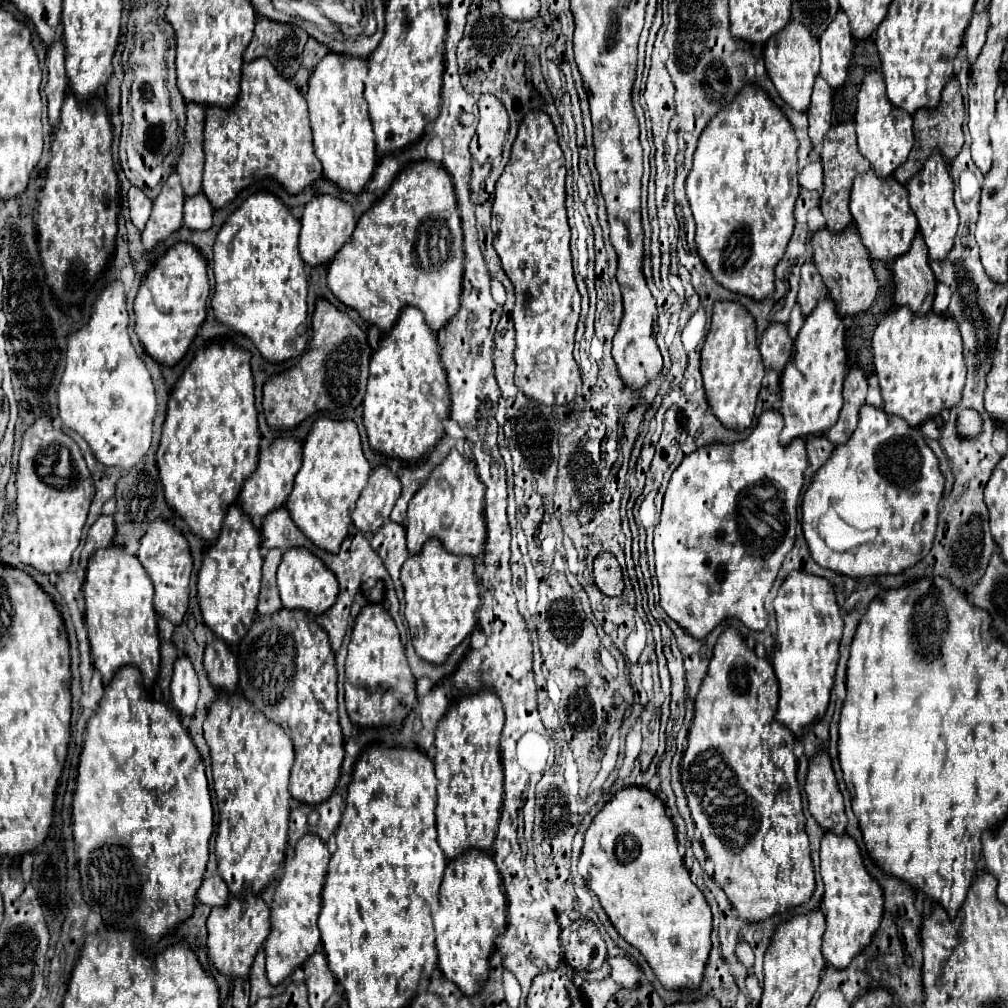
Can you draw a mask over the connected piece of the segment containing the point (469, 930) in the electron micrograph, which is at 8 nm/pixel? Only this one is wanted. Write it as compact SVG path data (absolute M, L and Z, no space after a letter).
M474 849L448 863L440 885L440 903L432 913L432 921L436 929L438 965L444 977L466 995L478 993L488 981L498 931L508 923L502 877L490 853Z

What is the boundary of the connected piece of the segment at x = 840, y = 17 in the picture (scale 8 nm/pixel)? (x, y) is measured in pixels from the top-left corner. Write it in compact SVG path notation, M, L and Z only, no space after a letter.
M838 11L834 21L820 37L820 53L822 53L820 73L832 89L838 89L846 83L852 51L854 51L854 39L850 33L848 17L846 13Z

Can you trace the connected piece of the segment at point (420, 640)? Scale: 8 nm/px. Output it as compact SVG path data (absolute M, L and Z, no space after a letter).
M430 539L418 555L408 557L404 563L400 573L406 591L404 615L412 633L412 645L424 661L444 665L450 653L474 631L482 595L472 567L470 557L450 555L438 539Z

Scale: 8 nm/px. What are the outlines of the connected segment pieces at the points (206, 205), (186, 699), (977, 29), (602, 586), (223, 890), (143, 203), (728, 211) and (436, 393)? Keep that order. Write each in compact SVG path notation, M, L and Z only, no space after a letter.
M204 193L188 197L184 203L184 225L192 231L208 231L212 227L214 207Z
M178 657L176 665L174 665L170 691L172 691L172 705L174 705L176 713L182 719L190 719L196 711L198 679L196 679L194 667L184 657Z
M986 11L974 13L970 27L966 31L964 49L966 49L966 57L968 57L970 65L976 61L976 57L978 57L982 45L984 45L984 39L986 39Z
M600 551L594 559L594 579L598 589L604 595L610 597L620 597L624 591L624 581L622 581L622 569L616 561L616 557L608 551Z
M208 875L198 889L198 901L208 907L226 907L230 901L228 887L220 875Z
M130 187L128 209L130 209L130 221L134 223L134 227L138 231L144 231L146 221L148 221L150 211L152 211L152 201L138 187Z
M746 85L742 97L728 105L702 133L694 153L694 167L686 179L686 197L696 221L696 249L716 283L728 291L762 301L774 293L774 267L782 259L796 225L794 205L798 183L798 141L782 111L756 85Z
M406 307L392 331L380 341L370 361L370 377L364 395L364 425L370 447L376 453L402 461L418 461L444 437L444 421L450 413L450 391L440 363L440 345L424 321L422 311Z

